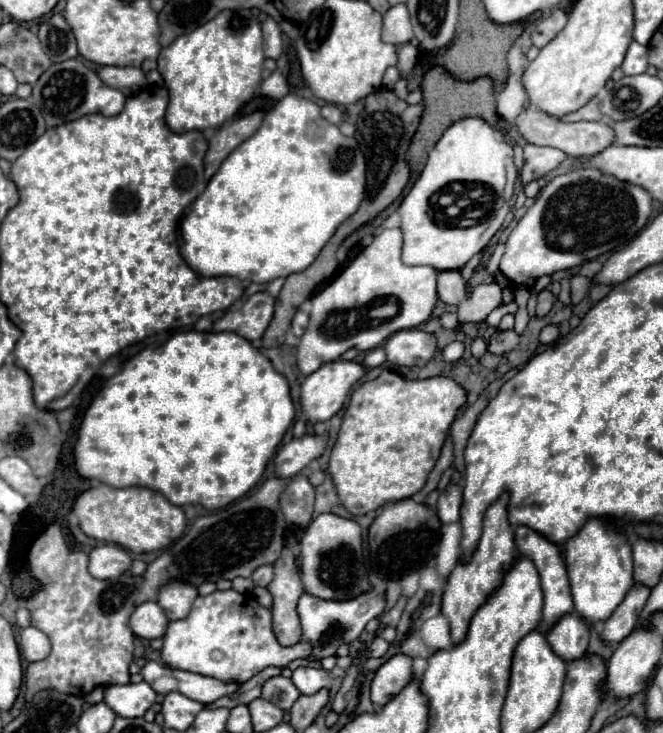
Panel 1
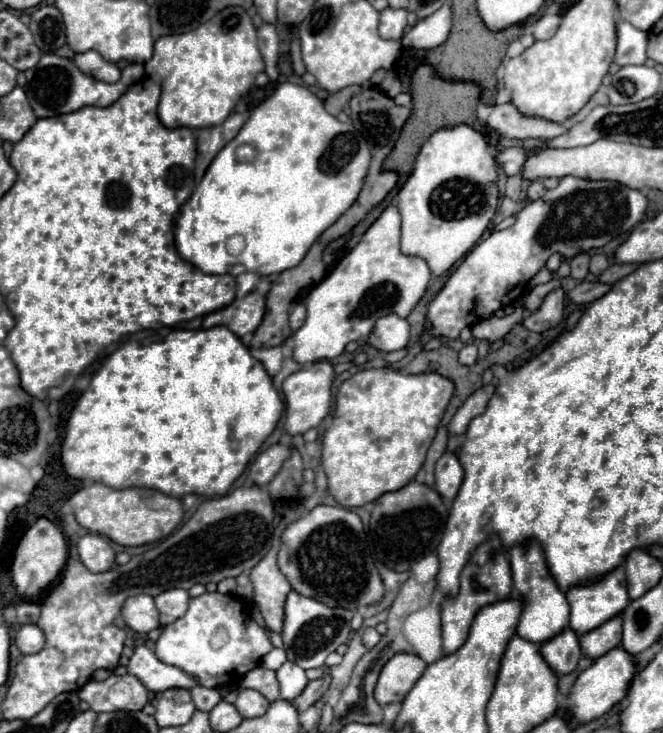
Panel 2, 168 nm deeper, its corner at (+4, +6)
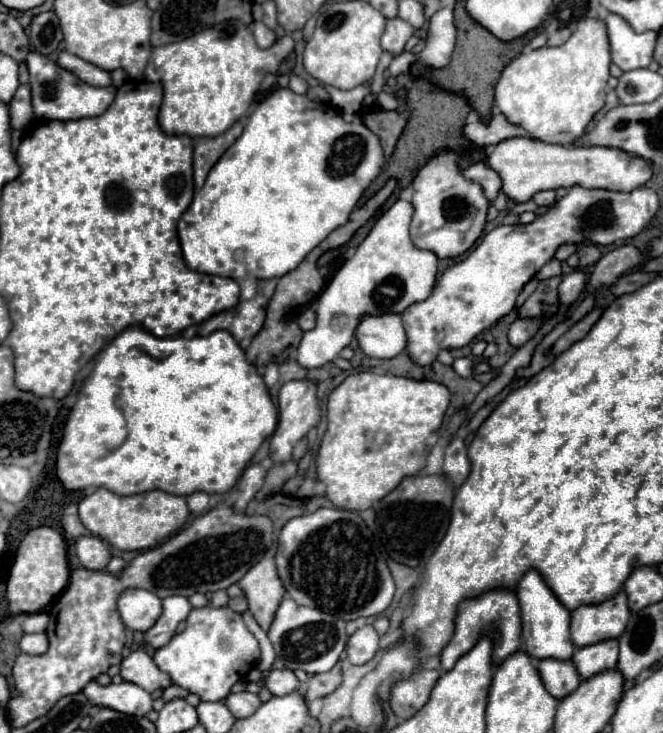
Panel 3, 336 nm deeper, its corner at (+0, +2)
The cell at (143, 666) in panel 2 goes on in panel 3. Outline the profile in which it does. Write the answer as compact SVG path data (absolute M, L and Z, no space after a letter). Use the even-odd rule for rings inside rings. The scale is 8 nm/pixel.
M136 649L130 653L130 657L122 659L120 663L120 675L124 681L140 685L144 691L152 693L156 689L166 689L172 685L172 679L168 673L164 673L152 659L152 655L144 649Z

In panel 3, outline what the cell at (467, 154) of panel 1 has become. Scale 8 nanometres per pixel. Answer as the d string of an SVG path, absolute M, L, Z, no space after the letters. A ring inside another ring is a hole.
M442 149L434 157L430 157L428 163L418 171L412 183L414 217L410 225L410 235L414 247L432 251L440 259L456 259L464 255L482 235L490 201L476 181L464 177L462 171L468 165L468 159L462 159L450 149Z

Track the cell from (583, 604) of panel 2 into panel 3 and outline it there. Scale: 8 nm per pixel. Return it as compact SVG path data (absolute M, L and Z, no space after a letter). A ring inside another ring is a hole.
M620 589L614 597L602 603L580 605L572 611L572 627L570 627L572 643L576 647L584 647L596 641L620 637L620 633L624 633L628 617L630 607L624 589Z

